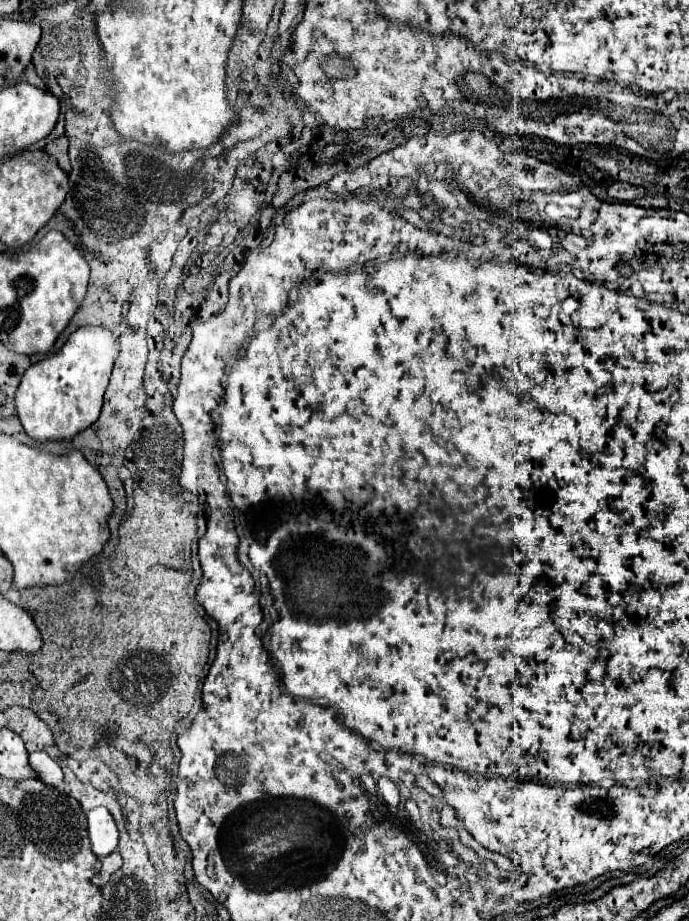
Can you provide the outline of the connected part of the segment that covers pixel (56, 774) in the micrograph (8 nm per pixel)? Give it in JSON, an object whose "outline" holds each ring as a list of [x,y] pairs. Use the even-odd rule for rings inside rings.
{"outline":[[[33,751],[33,753],[29,753],[29,765],[37,773],[37,777],[41,781],[45,781],[47,785],[59,785],[63,781],[61,767],[45,751]]]}

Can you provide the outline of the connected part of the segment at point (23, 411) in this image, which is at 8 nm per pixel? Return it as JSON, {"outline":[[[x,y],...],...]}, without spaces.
{"outline":[[[79,327],[61,351],[33,363],[21,377],[15,391],[17,417],[27,435],[39,443],[73,439],[83,429],[91,427],[101,413],[103,393],[109,385],[117,343],[113,333],[103,327]]]}

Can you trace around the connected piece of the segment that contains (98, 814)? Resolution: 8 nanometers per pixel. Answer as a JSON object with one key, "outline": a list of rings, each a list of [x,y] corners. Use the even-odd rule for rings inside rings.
{"outline":[[[95,807],[93,811],[89,811],[87,821],[93,853],[97,857],[107,857],[109,853],[113,853],[119,843],[119,831],[113,815],[105,807]]]}

